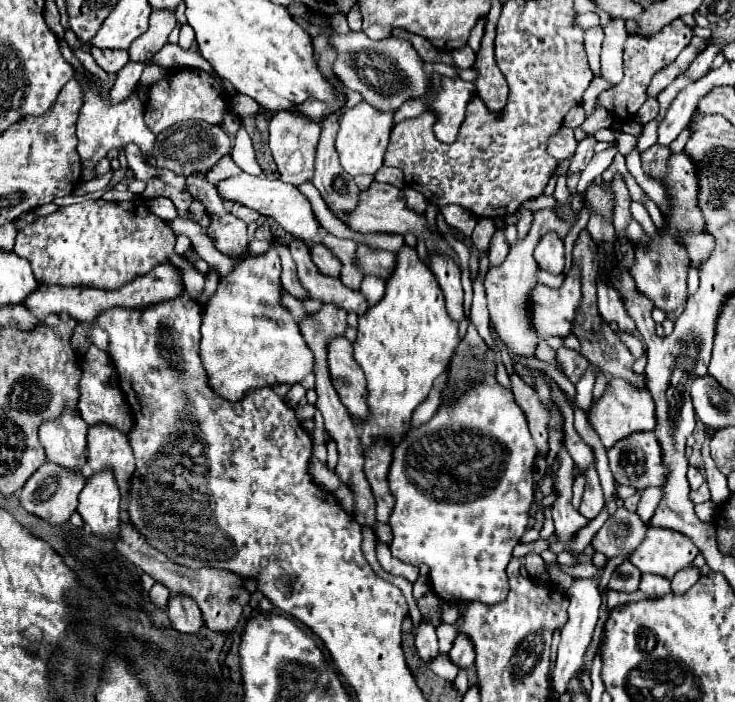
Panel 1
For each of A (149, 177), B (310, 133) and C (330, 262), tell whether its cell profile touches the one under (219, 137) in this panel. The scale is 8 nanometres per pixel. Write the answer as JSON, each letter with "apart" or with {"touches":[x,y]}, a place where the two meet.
{"A":{"touches":[166,168]},"B":"apart","C":"apart"}

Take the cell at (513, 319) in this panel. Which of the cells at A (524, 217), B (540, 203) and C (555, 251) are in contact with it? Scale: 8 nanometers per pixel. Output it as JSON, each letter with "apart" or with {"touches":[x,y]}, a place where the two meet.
{"A":{"touches":[529,228]},"B":{"touches":[544,209]},"C":{"touches":[537,244]}}

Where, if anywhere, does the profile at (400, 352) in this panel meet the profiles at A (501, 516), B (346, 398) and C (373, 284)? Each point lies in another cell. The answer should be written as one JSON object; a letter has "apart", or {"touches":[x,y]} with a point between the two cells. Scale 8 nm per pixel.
{"A":{"touches":[402,437]},"B":{"touches":[364,380]},"C":{"touches":[382,297]}}

